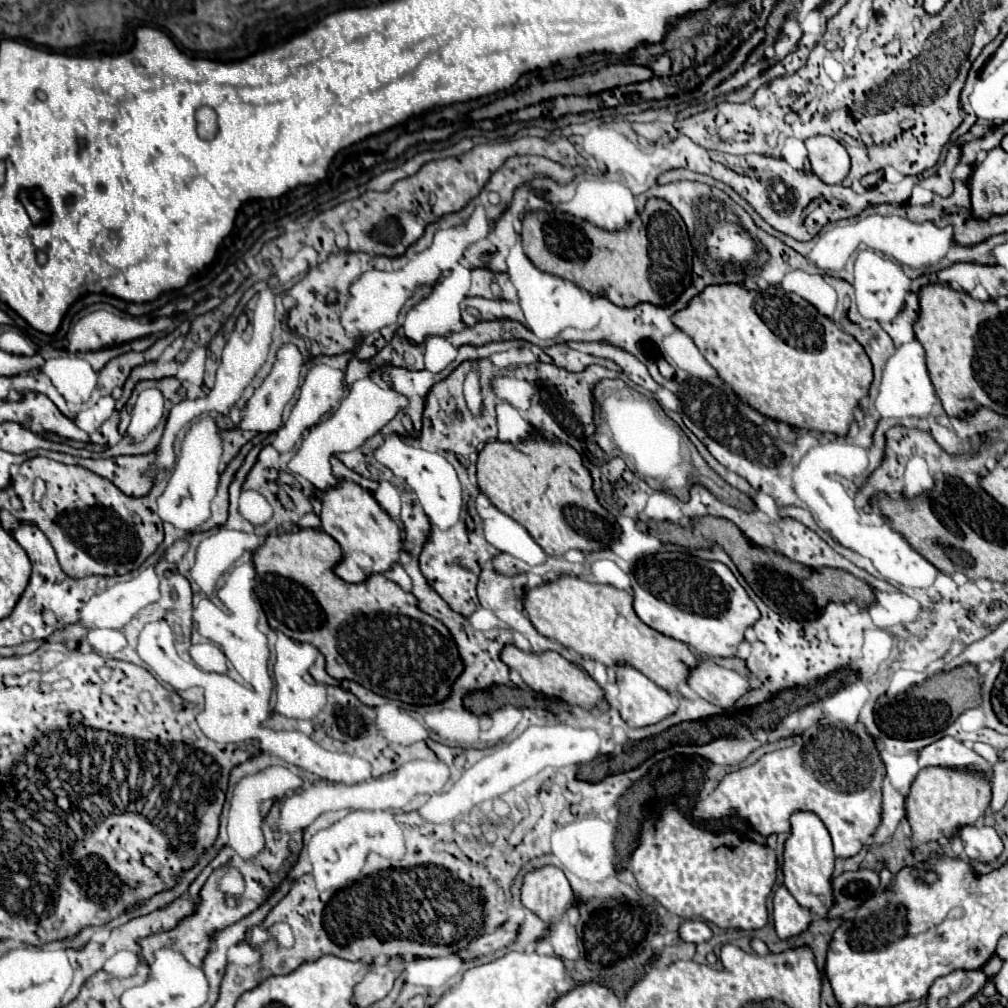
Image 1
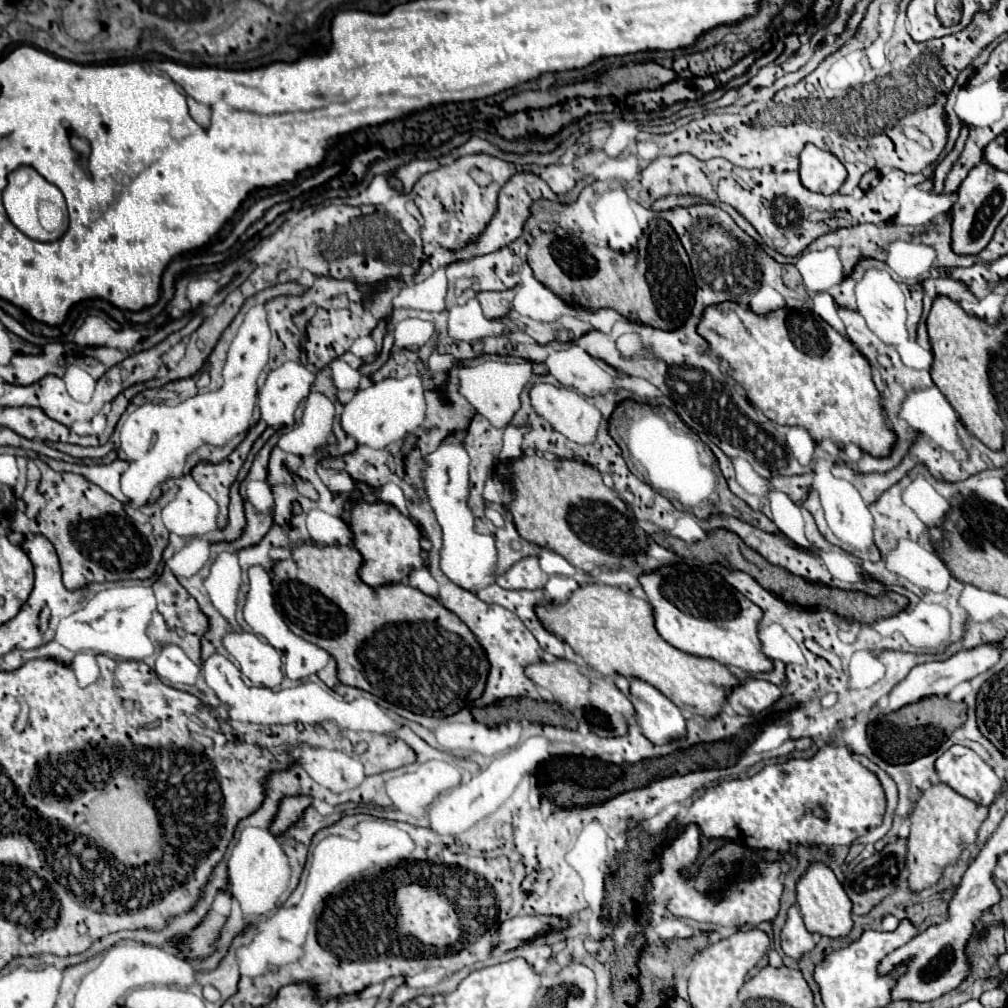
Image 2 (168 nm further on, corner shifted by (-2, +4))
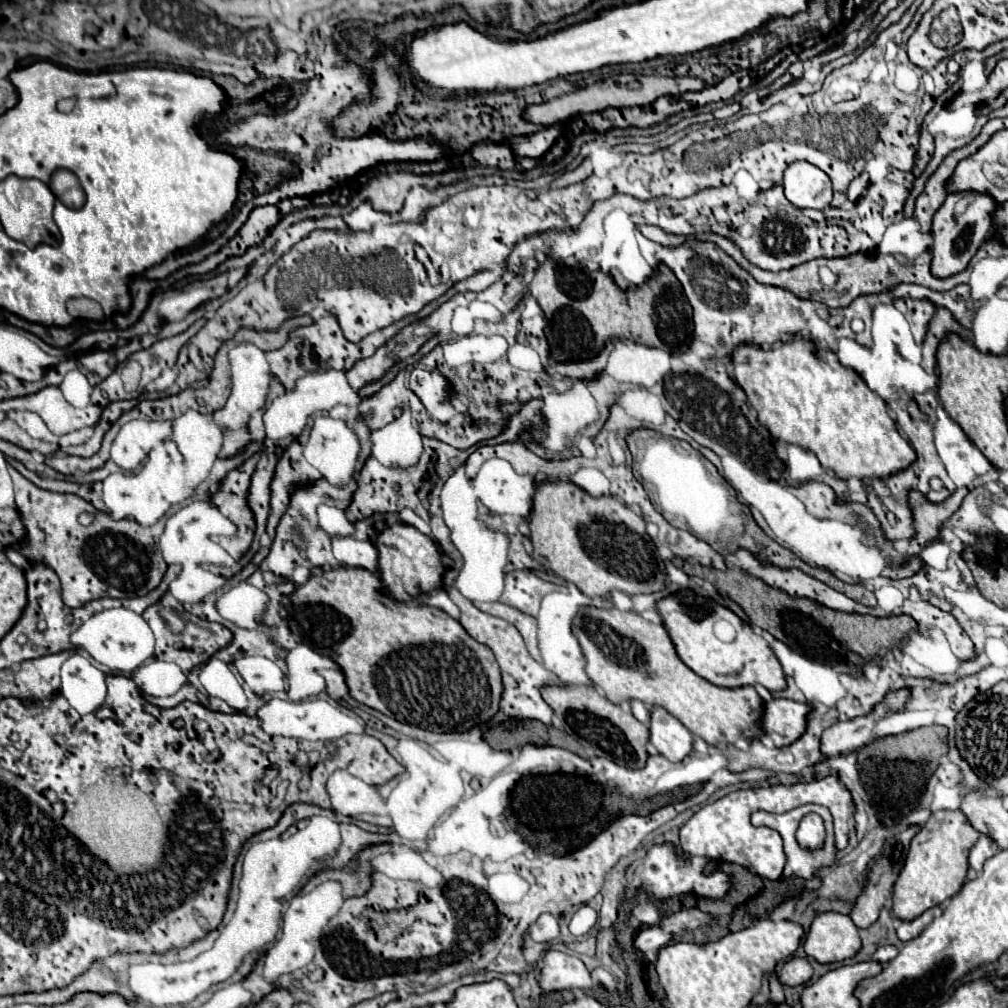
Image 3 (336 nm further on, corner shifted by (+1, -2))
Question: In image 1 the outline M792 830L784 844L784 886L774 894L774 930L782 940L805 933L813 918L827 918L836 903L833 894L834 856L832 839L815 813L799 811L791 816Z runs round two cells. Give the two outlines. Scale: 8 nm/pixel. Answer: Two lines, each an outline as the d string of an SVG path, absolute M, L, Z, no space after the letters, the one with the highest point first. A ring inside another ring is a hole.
M799 811L791 816L792 830L784 844L784 886L798 905L815 918L827 918L836 903L833 894L834 856L832 839L815 813Z
M780 886L773 897L773 920L776 935L782 940L787 940L805 933L814 918L810 912L798 905L786 886Z

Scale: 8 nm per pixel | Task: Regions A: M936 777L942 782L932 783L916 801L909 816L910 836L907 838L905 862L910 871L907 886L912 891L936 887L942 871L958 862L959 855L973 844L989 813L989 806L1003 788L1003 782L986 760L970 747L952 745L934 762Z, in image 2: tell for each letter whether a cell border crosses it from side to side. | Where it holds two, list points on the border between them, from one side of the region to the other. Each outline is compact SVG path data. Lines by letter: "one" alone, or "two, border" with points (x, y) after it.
A: two, border (942, 782), (949, 784), (967, 798), (988, 806)

